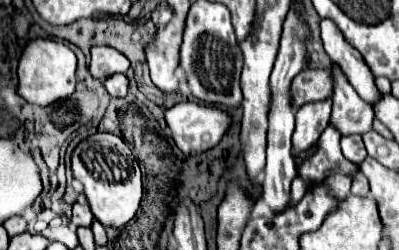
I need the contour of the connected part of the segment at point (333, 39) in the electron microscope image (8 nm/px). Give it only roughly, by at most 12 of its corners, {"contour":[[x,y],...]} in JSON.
{"contour":[[322,19],[326,53],[368,105],[382,93],[360,53]]}

